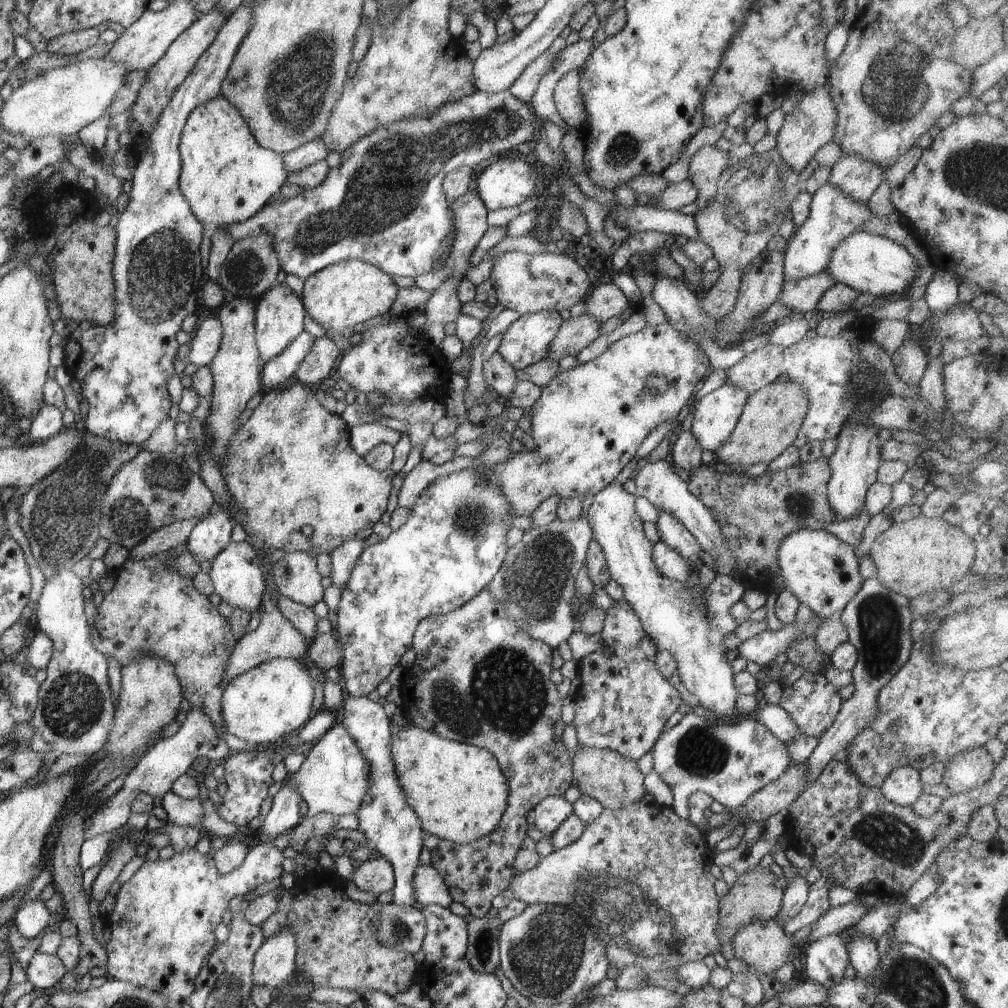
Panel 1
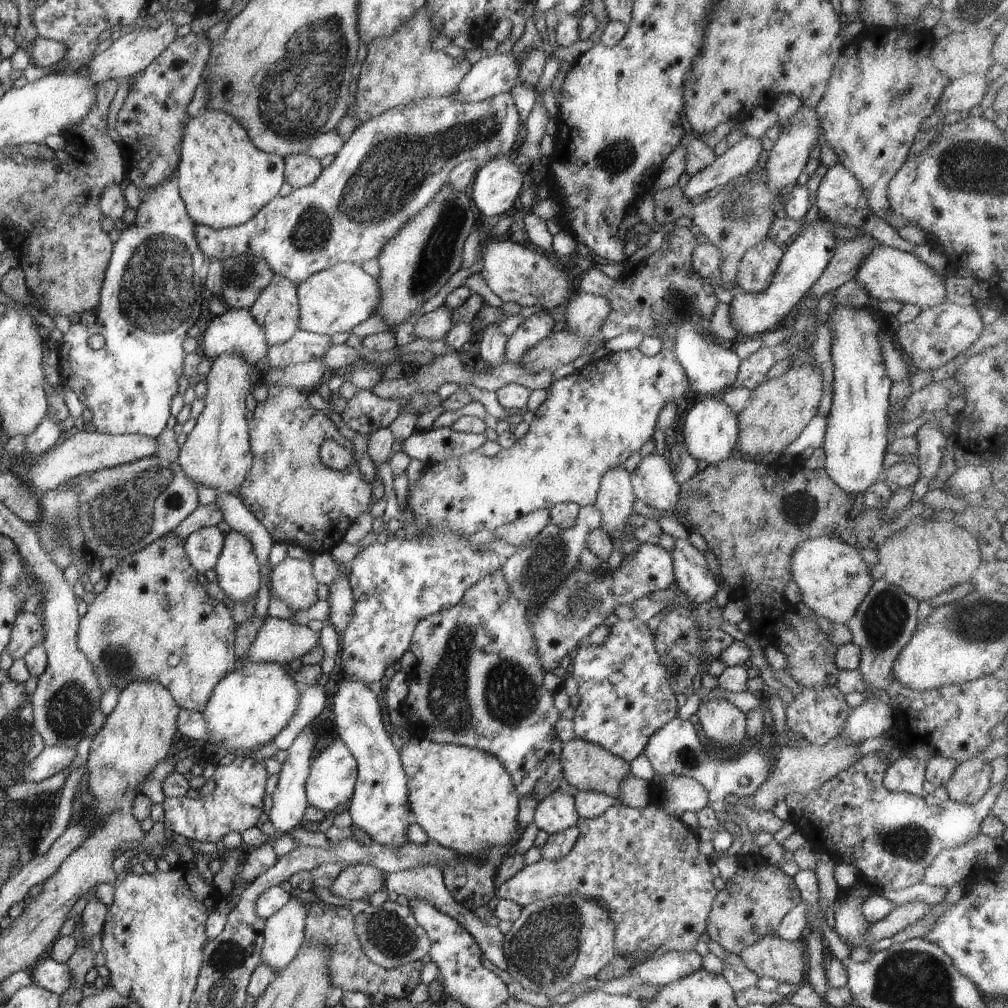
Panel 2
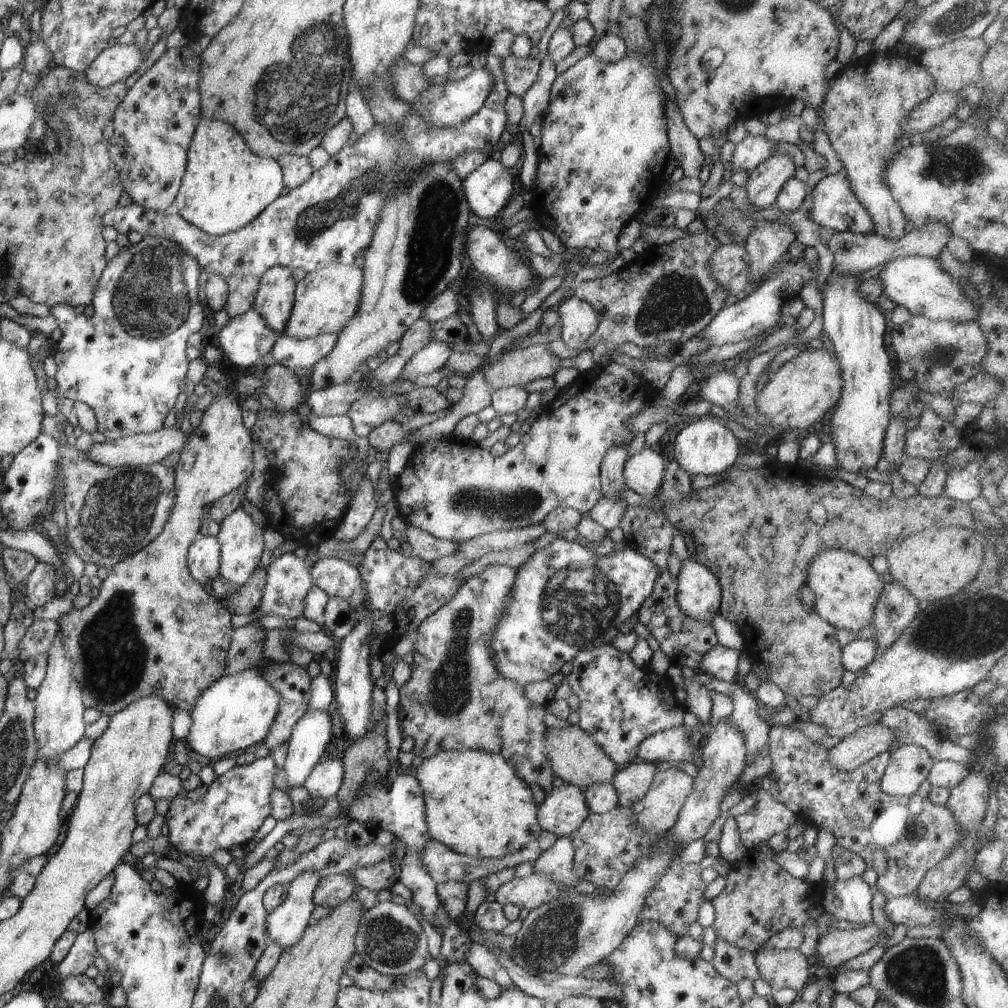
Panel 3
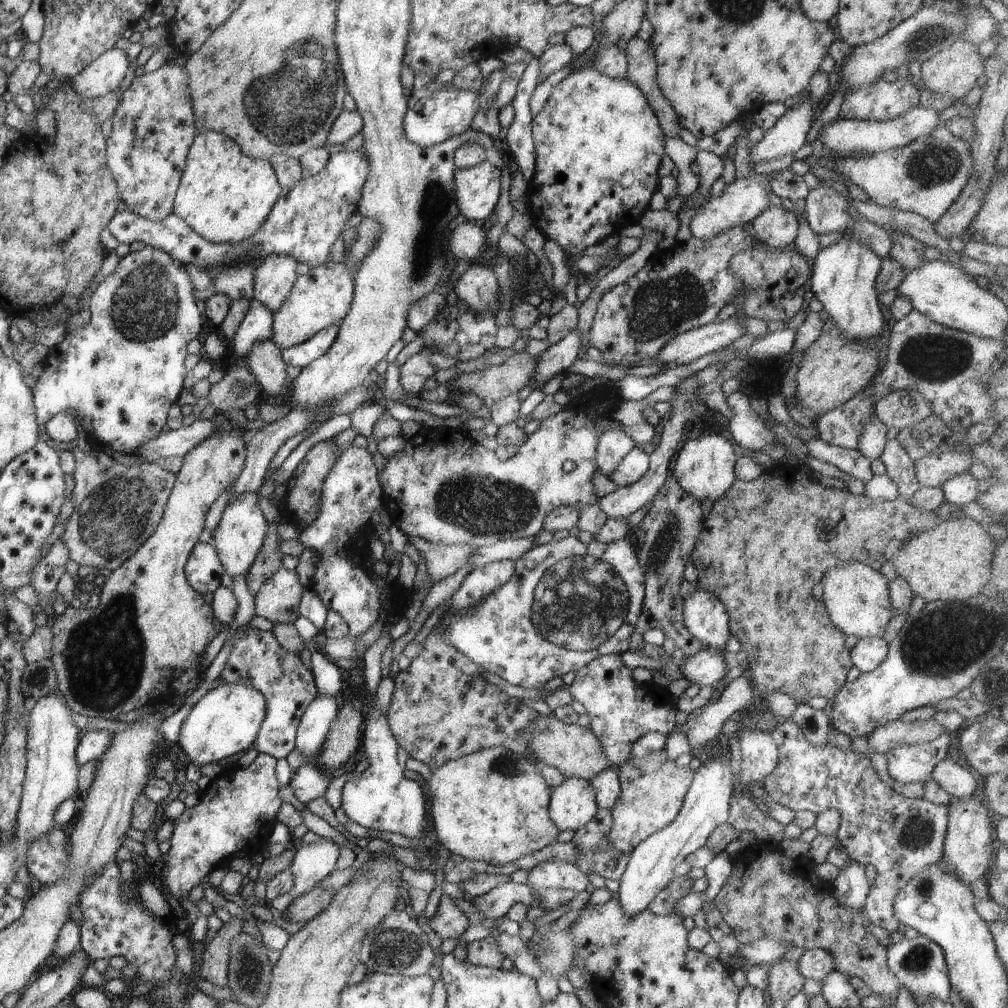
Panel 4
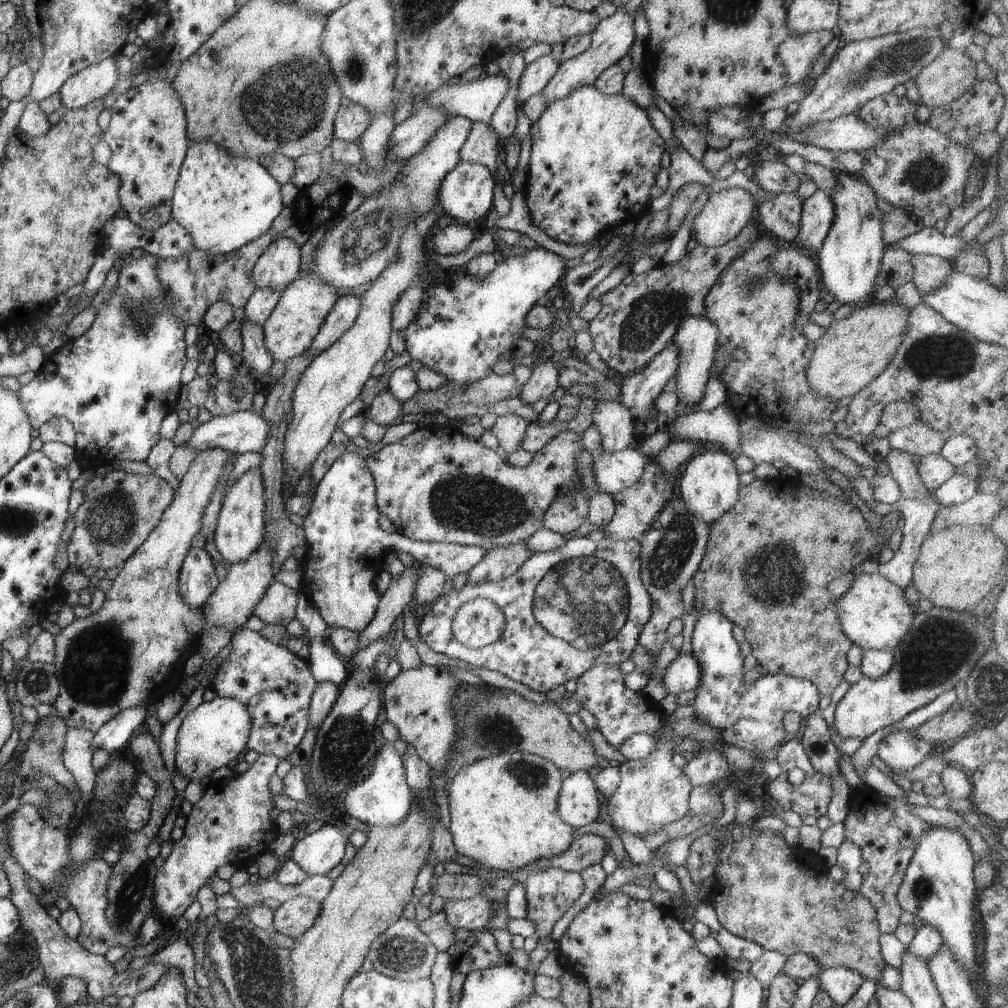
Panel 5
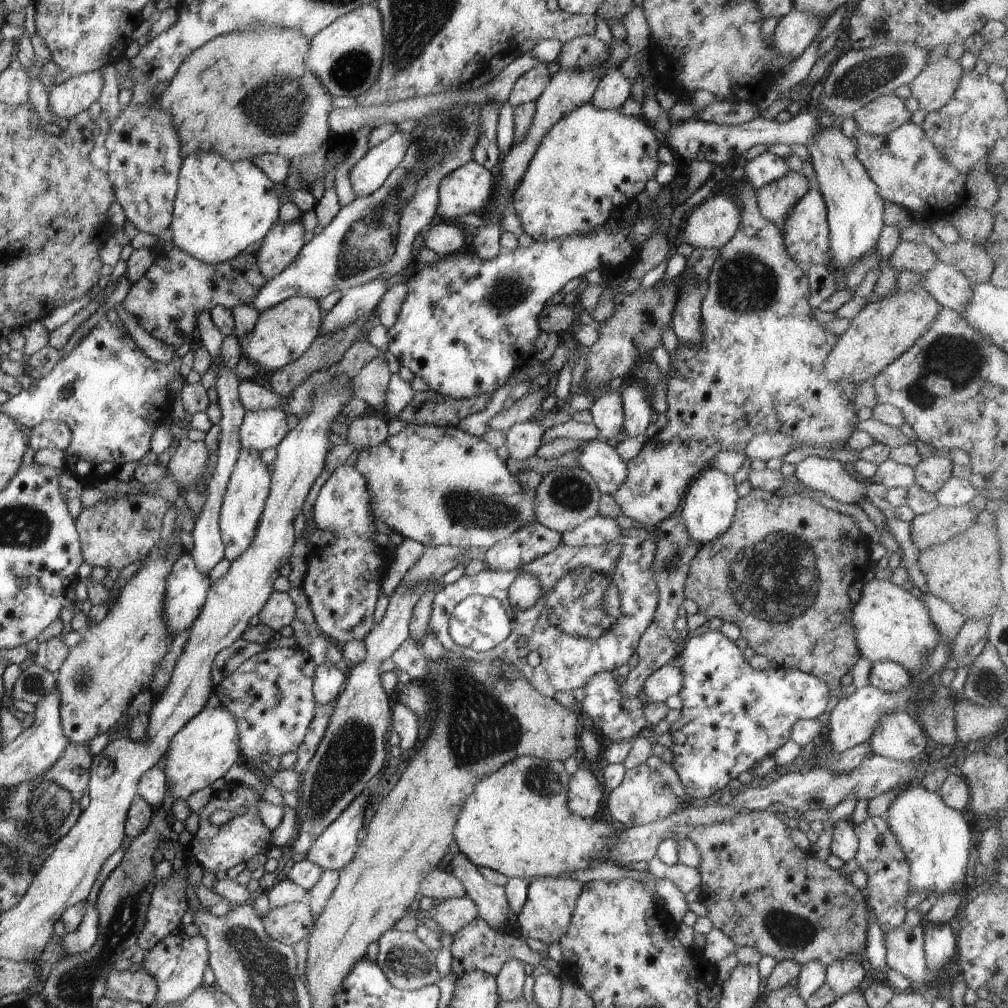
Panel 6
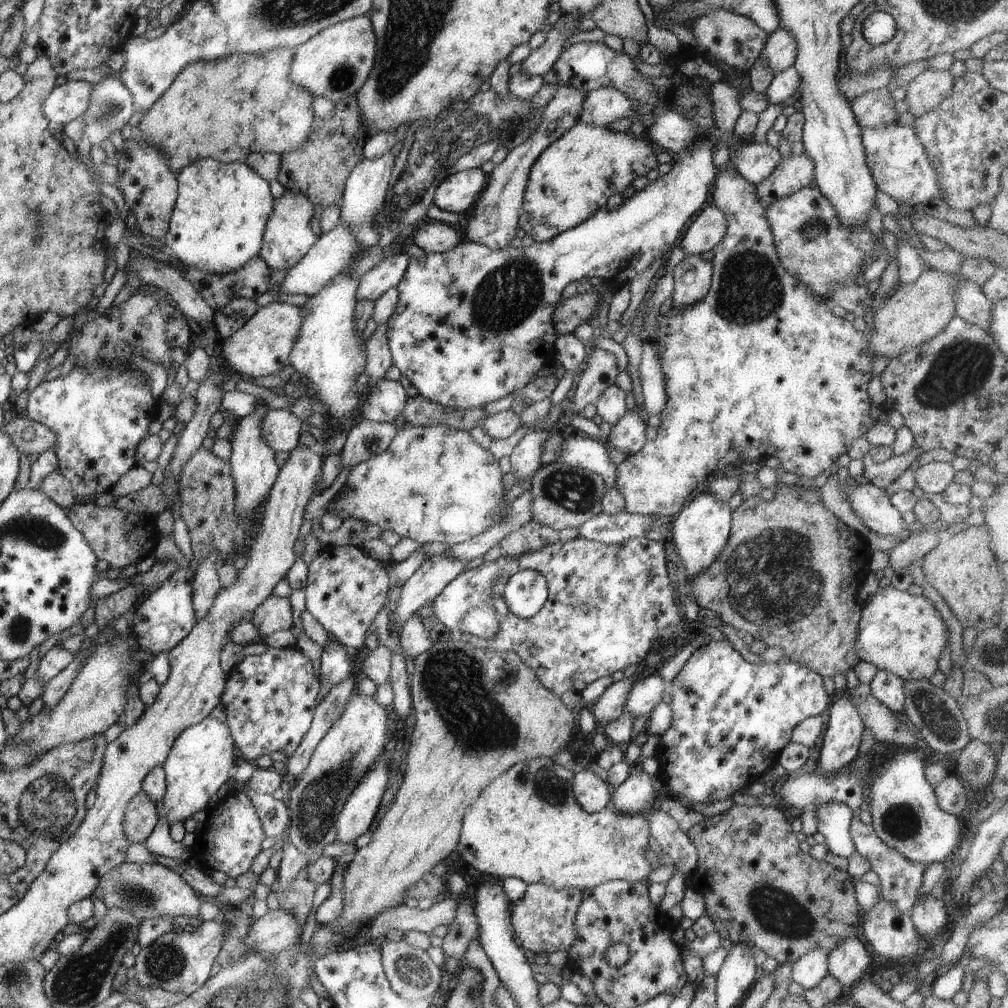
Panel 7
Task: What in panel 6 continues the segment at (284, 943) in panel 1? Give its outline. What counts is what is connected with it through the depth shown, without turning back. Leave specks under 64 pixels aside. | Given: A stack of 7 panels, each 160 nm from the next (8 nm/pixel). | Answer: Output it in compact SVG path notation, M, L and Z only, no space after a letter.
M361 792L323 833L313 841L307 859L324 870L340 870L354 858L358 848L358 832L364 826L364 810L368 792Z

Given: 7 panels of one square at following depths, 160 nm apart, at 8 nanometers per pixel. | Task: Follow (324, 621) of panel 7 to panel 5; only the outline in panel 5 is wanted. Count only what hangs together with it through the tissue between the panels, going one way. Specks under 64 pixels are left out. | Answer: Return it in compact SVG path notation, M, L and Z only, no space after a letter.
M344 453L330 466L324 478L317 484L313 496L310 512L303 518L301 527L306 537L306 553L300 561L303 572L301 590L313 602L320 616L329 624L330 628L351 628L362 631L372 620L377 611L380 596L376 591L374 579L376 572L372 569L374 559L383 556L390 549L401 550L412 554L420 564L440 569L452 579L459 572L468 572L476 566L487 553L476 545L455 545L450 543L430 543L422 540L412 540L398 532L392 534L380 529L378 525L379 510L375 480L367 467L366 459L358 453Z

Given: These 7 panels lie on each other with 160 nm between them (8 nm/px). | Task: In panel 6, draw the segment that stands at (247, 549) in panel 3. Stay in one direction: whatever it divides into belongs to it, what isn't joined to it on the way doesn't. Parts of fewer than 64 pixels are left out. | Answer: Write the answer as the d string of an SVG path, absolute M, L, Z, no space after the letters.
M240 449L230 475L219 514L221 537L225 544L225 558L233 563L249 547L256 532L271 485L271 469L254 449Z

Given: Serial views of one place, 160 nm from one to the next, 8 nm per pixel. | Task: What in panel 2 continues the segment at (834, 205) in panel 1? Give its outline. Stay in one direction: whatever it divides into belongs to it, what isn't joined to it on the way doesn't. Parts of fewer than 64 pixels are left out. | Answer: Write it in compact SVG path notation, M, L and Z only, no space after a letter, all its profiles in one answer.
M822 217L820 219L823 221L822 224L814 224L809 230L802 230L785 244L784 256L780 259L766 291L747 293L740 290L738 294L733 295L729 311L737 334L744 338L746 336L754 338L781 327L786 316L820 278L834 254L837 243L837 239L827 228L828 220Z

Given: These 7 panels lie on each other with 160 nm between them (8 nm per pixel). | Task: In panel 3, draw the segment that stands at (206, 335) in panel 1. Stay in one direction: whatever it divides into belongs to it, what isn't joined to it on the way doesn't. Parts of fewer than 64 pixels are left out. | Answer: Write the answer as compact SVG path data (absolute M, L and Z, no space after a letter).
M252 308L229 319L224 328L215 330L212 341L232 364L254 368L256 360L271 351L278 337L264 317Z

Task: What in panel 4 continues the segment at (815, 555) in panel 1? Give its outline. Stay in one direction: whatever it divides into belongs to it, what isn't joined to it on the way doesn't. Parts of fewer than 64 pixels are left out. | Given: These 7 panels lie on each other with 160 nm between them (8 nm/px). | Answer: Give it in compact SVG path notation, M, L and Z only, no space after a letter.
M856 560L840 562L830 568L820 583L824 588L821 600L832 622L844 635L860 638L883 638L887 624L897 616L892 602L890 602L888 580L880 571L876 571L868 564Z

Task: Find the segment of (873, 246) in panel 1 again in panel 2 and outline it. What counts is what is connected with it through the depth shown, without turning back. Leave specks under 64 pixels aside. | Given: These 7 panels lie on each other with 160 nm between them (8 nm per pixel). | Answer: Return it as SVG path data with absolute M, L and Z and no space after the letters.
M878 244L855 274L855 278L868 291L873 304L885 300L900 300L903 304L919 306L922 310L946 302L945 277L931 269L915 254Z

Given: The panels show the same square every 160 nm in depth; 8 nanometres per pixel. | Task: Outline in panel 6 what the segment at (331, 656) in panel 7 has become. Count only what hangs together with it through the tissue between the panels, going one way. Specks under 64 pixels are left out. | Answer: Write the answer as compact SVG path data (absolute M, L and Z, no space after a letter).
M326 661L316 667L313 695L317 704L326 704L340 696L346 684L347 674L339 666Z

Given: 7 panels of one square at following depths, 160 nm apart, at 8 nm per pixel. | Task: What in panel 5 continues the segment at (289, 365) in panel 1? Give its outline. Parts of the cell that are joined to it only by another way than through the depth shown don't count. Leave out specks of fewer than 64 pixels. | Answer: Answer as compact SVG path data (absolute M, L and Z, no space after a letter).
M343 295L337 298L326 315L318 334L315 334L310 351L323 352L334 344L355 322L361 309L360 295Z

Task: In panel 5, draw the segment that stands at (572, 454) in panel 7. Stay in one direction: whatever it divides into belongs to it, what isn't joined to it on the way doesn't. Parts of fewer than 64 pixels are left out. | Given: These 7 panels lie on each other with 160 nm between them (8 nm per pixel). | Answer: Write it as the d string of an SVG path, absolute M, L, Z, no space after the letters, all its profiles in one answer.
M630 447L621 451L596 451L593 476L600 491L613 495L632 486L643 473L648 457Z

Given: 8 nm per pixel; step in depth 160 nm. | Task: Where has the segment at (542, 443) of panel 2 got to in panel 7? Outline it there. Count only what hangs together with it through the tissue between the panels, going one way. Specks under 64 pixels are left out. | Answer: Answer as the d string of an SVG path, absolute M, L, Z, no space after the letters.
M442 425L402 427L382 454L352 467L345 485L329 504L327 513L340 516L343 521L354 518L376 524L383 531L395 532L401 538L412 538L423 545L431 542L463 543L509 513L509 507L501 507L507 490L502 484L504 472L498 463L499 460L489 450L476 444L468 431L457 431Z

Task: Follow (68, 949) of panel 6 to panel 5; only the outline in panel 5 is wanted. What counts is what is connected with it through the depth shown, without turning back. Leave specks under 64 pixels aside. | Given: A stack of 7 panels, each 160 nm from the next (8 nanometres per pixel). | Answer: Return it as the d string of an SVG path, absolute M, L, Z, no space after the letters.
M22 805L6 821L9 841L8 848L14 860L22 865L28 877L36 878L46 890L58 891L70 902L81 918L81 931L76 940L88 951L105 955L112 946L125 946L129 950L136 947L134 933L125 933L115 928L106 918L108 902L107 888L113 874L113 868L98 857L76 865L71 860L68 846L68 830L57 829L49 825L34 805Z

